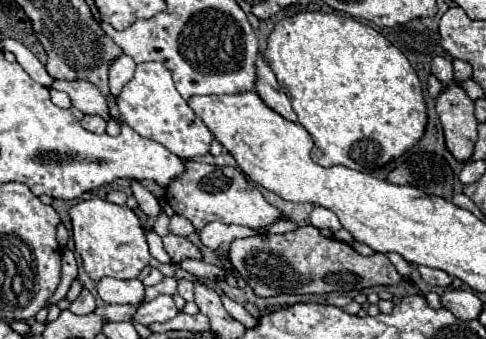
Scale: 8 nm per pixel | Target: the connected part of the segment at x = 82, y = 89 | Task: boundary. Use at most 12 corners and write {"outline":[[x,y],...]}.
{"outline":[[54,81],[84,115],[110,119],[106,99],[88,81]]}

